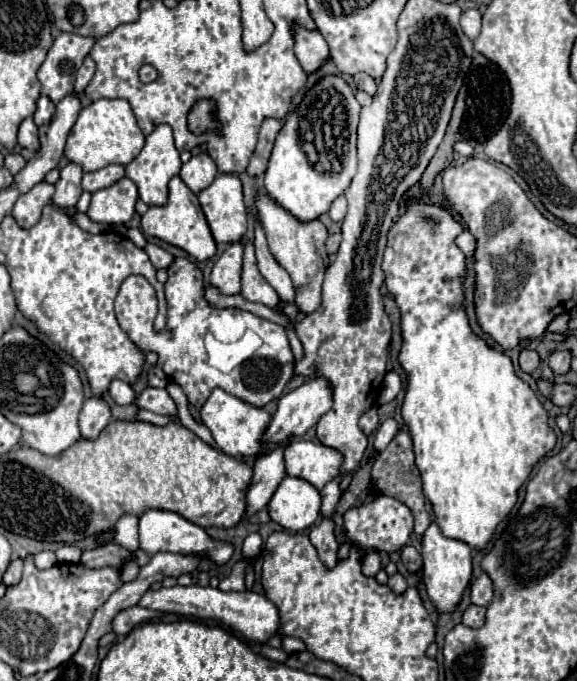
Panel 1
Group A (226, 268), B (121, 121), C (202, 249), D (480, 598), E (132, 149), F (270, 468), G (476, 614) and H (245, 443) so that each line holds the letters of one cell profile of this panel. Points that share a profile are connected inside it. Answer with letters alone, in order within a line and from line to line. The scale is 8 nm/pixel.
A
B E
C
D
F
G
H

